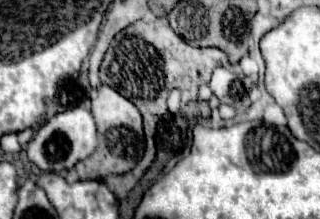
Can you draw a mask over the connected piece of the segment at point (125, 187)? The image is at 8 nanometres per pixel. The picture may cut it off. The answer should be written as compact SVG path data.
M145 164L131 170L129 174L113 174L113 176L105 176L103 182L109 186L109 190L113 190L113 194L119 198L119 200L125 200L127 194L135 188L135 184L141 180L143 172L145 172Z

